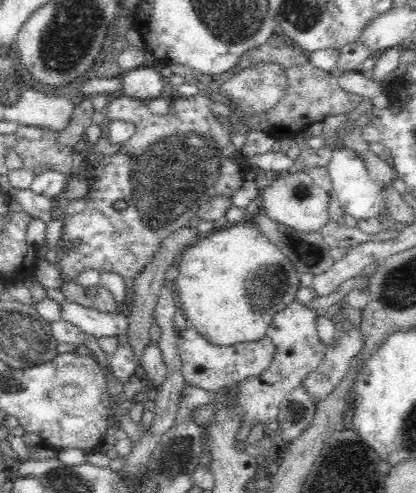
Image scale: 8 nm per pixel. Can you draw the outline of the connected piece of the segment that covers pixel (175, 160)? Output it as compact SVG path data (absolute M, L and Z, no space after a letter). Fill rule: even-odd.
M261 62L226 78L218 86L218 91L237 107L230 109L231 114L228 116L231 130L217 122L216 115L212 113L211 97L200 92L192 96L177 98L169 105L169 112L164 116L152 114L143 100L121 93L110 97L106 107L101 110L104 116L100 125L102 135L88 160L86 174L90 186L87 195L88 203L83 211L62 220L60 253L56 262L60 276L66 281L73 280L87 269L94 269L100 274L105 272L122 274L126 284L126 306L132 306L134 278L142 268L146 267L146 264L150 263L162 241L171 232L185 227L188 220L196 216L198 208L214 196L233 199L234 194L241 188L251 166L247 164L246 156L240 150L235 149L231 139L234 135L247 135L252 131L248 125L248 118L270 111L285 97L287 86L288 75L283 66L261 64ZM115 120L124 120L136 125L135 134L121 146L111 146L108 140L109 124ZM117 201L124 201L126 207L115 208Z

